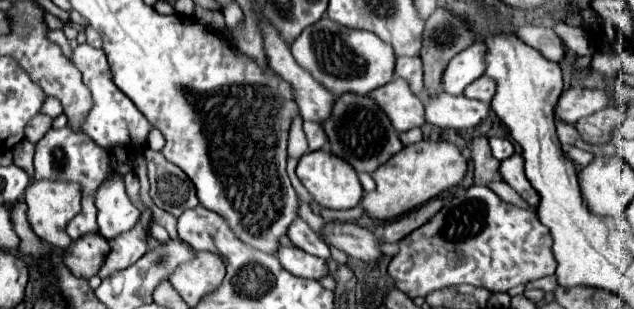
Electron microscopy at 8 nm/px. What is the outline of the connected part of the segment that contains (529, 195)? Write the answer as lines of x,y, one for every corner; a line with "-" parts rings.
514,154
500,162
500,176
508,186
512,186
522,196
524,202
528,202
530,206
538,206
538,192
530,186
528,178
524,176
524,166
522,166
520,154

